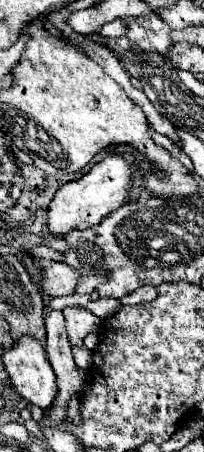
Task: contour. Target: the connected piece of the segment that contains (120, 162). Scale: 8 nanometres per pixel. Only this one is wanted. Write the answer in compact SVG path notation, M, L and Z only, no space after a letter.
M108 155L98 165L94 165L84 177L78 181L70 181L62 185L56 195L52 197L46 213L46 227L50 235L62 237L72 229L88 229L96 223L100 223L108 213L118 209L128 201L130 193L130 175L134 171L134 165L128 163L120 155Z

